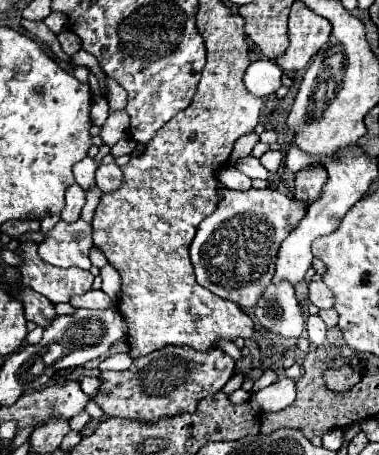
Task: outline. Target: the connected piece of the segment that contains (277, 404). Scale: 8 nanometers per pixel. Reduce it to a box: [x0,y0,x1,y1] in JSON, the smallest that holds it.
[249,378,295,412]

